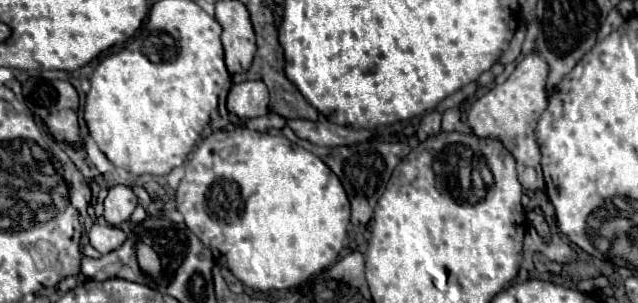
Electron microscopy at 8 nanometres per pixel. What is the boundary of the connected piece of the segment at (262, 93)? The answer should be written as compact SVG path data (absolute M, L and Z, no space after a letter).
M262 81L234 83L228 93L228 111L240 119L268 113L268 89Z

